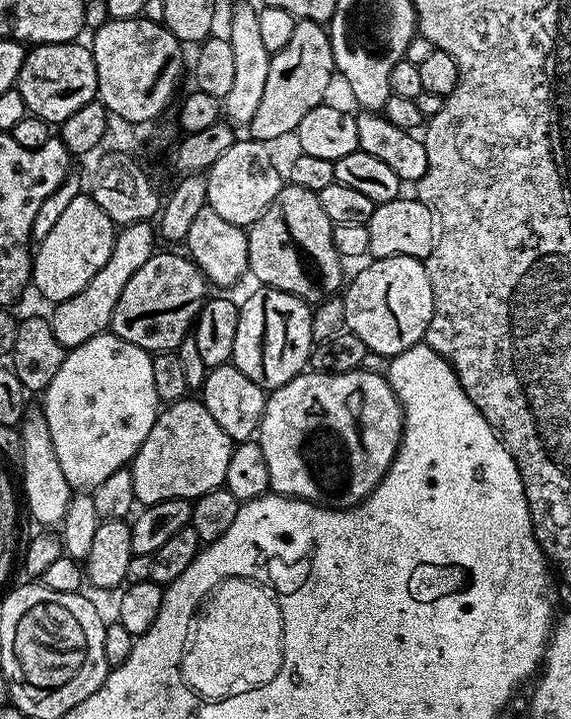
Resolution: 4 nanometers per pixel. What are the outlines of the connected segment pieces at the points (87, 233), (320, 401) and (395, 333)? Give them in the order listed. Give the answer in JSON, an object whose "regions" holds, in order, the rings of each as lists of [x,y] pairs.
{"regions":[[[[90,194],[78,195],[51,227],[50,234],[35,245],[30,284],[42,290],[53,305],[74,298],[74,294],[78,294],[78,290],[82,290],[82,286],[86,286],[86,282],[106,266],[110,250],[114,250],[117,231],[117,225],[112,223],[106,210],[98,206],[95,198]]],[[[305,370],[299,376],[286,382],[281,388],[273,388],[267,393],[264,402],[264,416],[260,420],[258,442],[262,446],[262,454],[266,454],[266,466],[270,466],[270,488],[281,496],[294,496],[298,500],[308,500],[326,508],[354,508],[368,497],[380,484],[380,480],[388,473],[388,467],[394,462],[396,452],[400,448],[400,440],[404,436],[404,410],[400,407],[400,399],[394,394],[387,379],[376,372],[357,370],[346,374],[333,372],[314,372]]],[[[391,256],[381,260],[373,259],[356,277],[347,281],[342,292],[346,306],[347,331],[358,334],[367,346],[369,353],[376,352],[383,358],[391,358],[410,350],[415,344],[421,343],[430,326],[432,317],[436,315],[434,306],[434,290],[428,277],[428,269],[423,263],[409,256]]]]}

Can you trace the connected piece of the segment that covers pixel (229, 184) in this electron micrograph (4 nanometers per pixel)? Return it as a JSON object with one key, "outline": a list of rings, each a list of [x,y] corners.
{"outline":[[[237,139],[236,143],[230,146],[230,150],[226,150],[226,154],[222,154],[222,158],[218,158],[218,162],[214,162],[214,166],[206,173],[208,177],[207,207],[214,209],[220,217],[226,218],[226,222],[234,222],[239,228],[247,229],[254,223],[264,213],[266,206],[274,202],[278,190],[282,187],[281,169],[280,172],[276,169],[276,164],[272,161],[272,152],[268,148],[271,147],[262,140]]]}

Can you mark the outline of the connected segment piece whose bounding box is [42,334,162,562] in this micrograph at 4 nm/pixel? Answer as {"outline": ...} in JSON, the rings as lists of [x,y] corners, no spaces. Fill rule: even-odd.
{"outline":[[[95,336],[90,338],[90,342],[82,342],[82,346],[71,349],[65,355],[58,374],[54,374],[54,382],[44,389],[42,399],[44,417],[54,442],[54,454],[58,454],[58,463],[62,465],[62,474],[66,474],[69,488],[76,493],[68,502],[58,535],[64,542],[64,555],[84,562],[90,554],[90,545],[94,543],[94,530],[98,530],[101,521],[88,493],[102,486],[102,482],[106,482],[106,478],[110,478],[110,474],[119,468],[131,465],[162,408],[158,390],[154,390],[152,356],[145,348],[134,346],[117,336]]]}

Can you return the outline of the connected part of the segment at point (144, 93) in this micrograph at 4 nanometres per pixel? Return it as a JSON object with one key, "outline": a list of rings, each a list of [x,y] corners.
{"outline":[[[137,18],[134,20],[113,20],[104,21],[101,28],[95,29],[96,36],[90,41],[94,66],[98,74],[98,86],[96,95],[101,104],[108,109],[109,113],[126,118],[130,122],[155,121],[156,116],[164,112],[164,107],[172,100],[176,87],[180,84],[180,71],[184,68],[184,52],[179,40],[170,34],[163,23],[152,20]]]}

